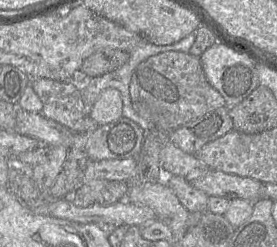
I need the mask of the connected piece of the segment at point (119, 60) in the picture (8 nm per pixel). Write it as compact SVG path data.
M105 48L88 56L82 63L80 75L82 78L93 78L112 72L129 59L129 51Z

